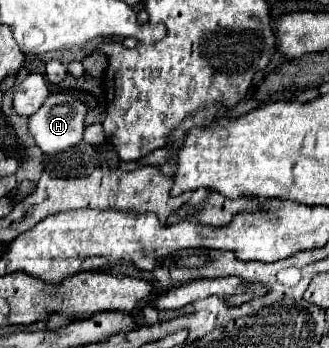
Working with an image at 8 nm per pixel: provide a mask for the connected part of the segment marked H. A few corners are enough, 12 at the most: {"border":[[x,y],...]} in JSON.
{"border":[[56,93],[30,117],[44,153],[76,147],[86,105]]}

